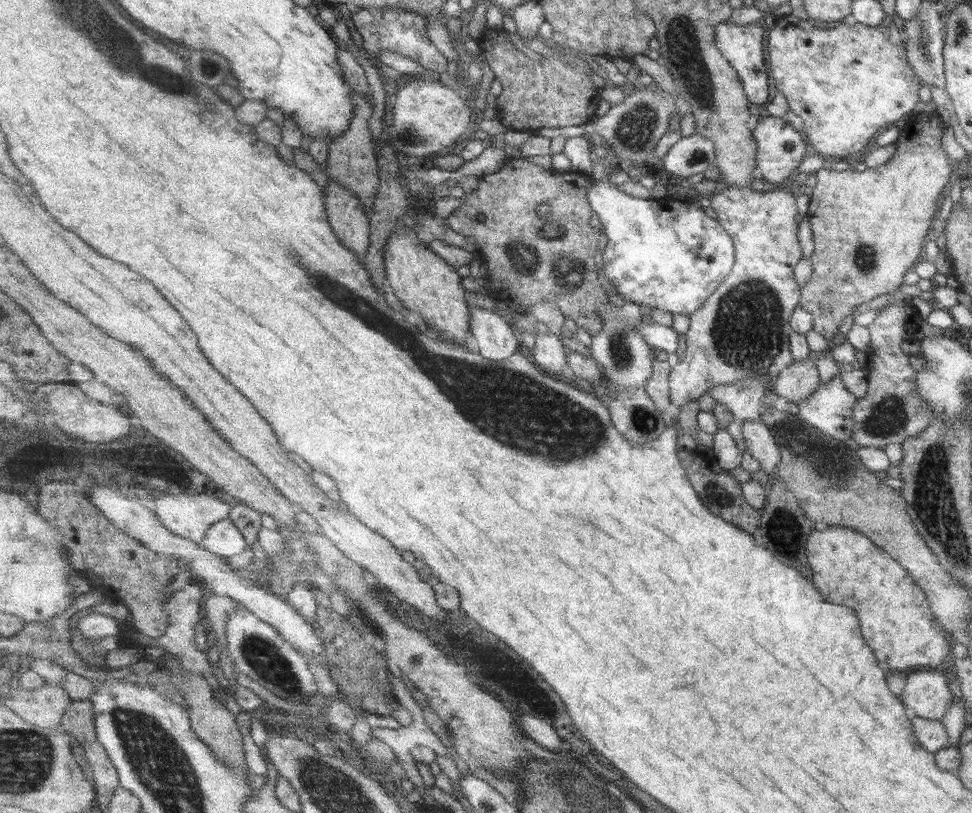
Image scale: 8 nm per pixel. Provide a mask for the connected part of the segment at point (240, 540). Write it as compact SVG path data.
M229 517L212 526L202 546L227 558L242 554L244 550L249 548L249 543L246 534Z

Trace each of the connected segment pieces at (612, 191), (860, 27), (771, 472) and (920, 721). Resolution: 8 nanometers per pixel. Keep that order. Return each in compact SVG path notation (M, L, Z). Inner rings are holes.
M596 180L590 183L591 206L601 219L609 240L602 252L605 275L627 302L648 306L651 310L664 310L673 315L695 314L734 267L735 248L732 238L717 220L706 216L698 203L688 205L670 196L639 198L620 189L608 181Z
M792 14L782 15L776 17L767 35L768 60L777 92L784 94L790 110L804 121L803 135L810 149L810 157L799 171L819 166L819 157L846 158L854 153L862 153L880 128L895 125L900 118L911 115L921 107L919 94L922 84L908 64L902 47L902 31L890 17L885 16L880 26L868 26L860 22L847 25L843 22L836 28L823 28L810 19L800 19Z
M760 419L741 423L747 451L760 463L759 469L776 483L781 454L770 429Z
M912 709L907 711L907 715L913 724L915 738L927 752L934 755L940 749L948 747L948 733L942 721L920 718Z

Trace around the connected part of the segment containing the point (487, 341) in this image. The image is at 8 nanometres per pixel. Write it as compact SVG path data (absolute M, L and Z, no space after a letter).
M471 305L471 333L479 344L479 353L490 360L508 360L523 349L514 326L500 314Z

